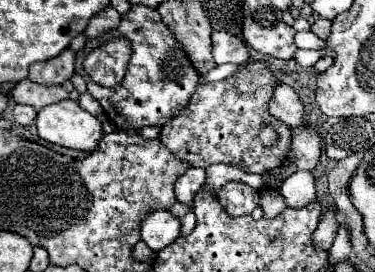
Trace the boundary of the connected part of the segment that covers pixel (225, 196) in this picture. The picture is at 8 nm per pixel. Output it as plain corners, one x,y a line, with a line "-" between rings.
230,181
218,191
218,201
230,215
238,217
238,215
250,215
258,205
260,195
246,183

